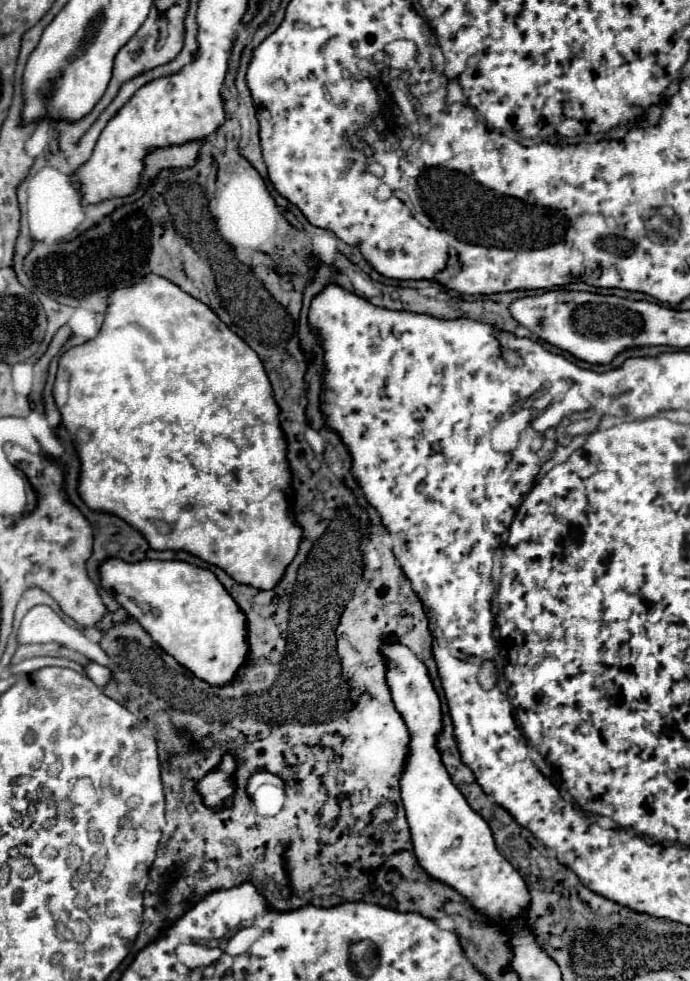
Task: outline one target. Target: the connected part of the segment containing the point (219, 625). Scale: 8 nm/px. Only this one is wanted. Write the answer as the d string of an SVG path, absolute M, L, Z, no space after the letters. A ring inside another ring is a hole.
M107 557L99 565L99 581L103 589L115 593L115 601L151 635L159 647L163 647L163 651L175 657L199 679L221 687L243 665L243 655L247 655L245 615L209 569L201 569L185 561L143 559L127 563L117 557Z

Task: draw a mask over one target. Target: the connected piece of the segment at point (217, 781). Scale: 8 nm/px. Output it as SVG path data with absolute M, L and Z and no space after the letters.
M225 753L217 769L209 771L203 779L197 781L195 789L199 791L203 805L213 811L223 811L233 805L235 781L233 775L237 771L237 757L233 753Z

